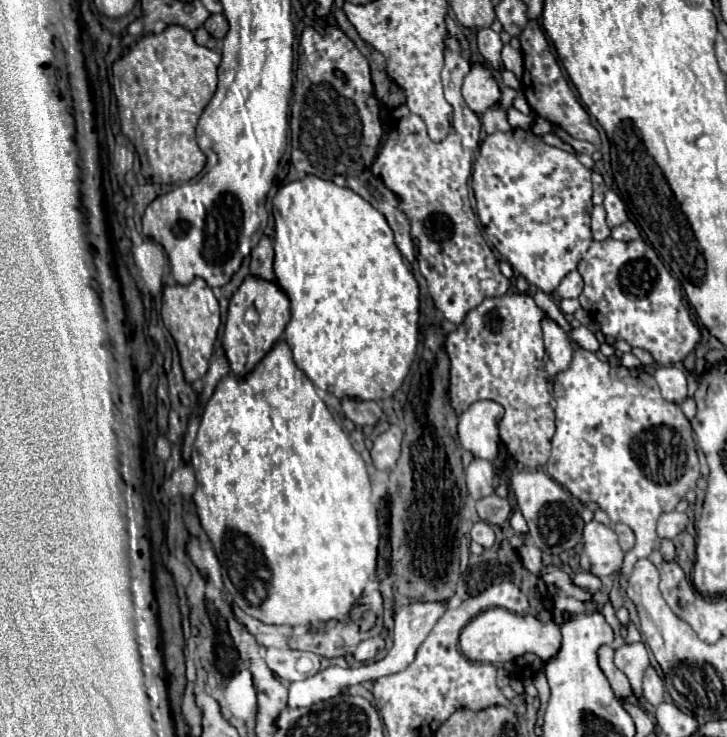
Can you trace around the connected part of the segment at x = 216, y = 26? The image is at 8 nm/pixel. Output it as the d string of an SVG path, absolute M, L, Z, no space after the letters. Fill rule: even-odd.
M214 14L214 16L210 16L208 22L206 22L206 30L210 32L210 36L222 38L224 32L228 30L228 22L226 22L226 18L224 18L222 14Z

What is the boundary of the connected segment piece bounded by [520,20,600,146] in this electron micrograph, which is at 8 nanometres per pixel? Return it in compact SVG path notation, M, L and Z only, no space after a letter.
M530 20L530 24L524 28L524 32L520 34L520 44L522 44L522 54L524 54L524 76L522 76L522 92L530 104L530 108L546 118L550 124L556 124L560 128L564 128L572 138L578 140L588 140L594 146L600 146L600 136L598 130L592 128L590 124L590 116L588 112L578 104L576 96L572 94L572 90L568 88L560 66L550 50L550 44L540 28L540 24L536 24L538 20Z

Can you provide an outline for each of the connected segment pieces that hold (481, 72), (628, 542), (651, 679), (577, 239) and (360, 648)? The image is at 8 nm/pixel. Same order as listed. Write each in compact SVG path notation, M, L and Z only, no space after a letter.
M474 64L468 76L462 84L462 96L468 104L468 108L482 116L488 108L500 106L500 90L496 80L492 78L492 72L480 64Z
M616 524L614 530L616 530L618 538L620 538L620 548L622 548L624 552L632 550L632 546L634 546L634 532L632 532L626 524Z
M648 666L646 672L644 672L642 694L652 706L658 706L660 702L664 702L664 682L662 682L662 678L658 676L658 672L652 666Z
M514 128L486 136L474 162L472 190L482 230L492 246L512 264L514 272L522 274L530 284L546 294L552 294L558 288L562 278L576 268L592 244L590 212L594 204L590 170L584 168L574 154L556 146L548 146L540 136L532 132Z
M376 636L376 638L370 638L370 640L364 640L356 646L354 650L354 658L360 660L360 662L366 662L366 660L372 660L376 656L378 650L384 648L384 638Z

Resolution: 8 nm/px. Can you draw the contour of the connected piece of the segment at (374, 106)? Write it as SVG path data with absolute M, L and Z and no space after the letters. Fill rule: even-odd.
M328 26L324 36L306 28L301 34L297 52L299 64L290 118L294 168L304 174L332 180L338 186L342 186L344 174L344 184L386 216L398 250L408 262L414 262L410 218L398 208L398 198L370 172L370 164L378 152L382 126L378 118L378 100L370 82L368 60L358 52L354 42L334 26ZM336 68L344 72L348 84L332 76Z

